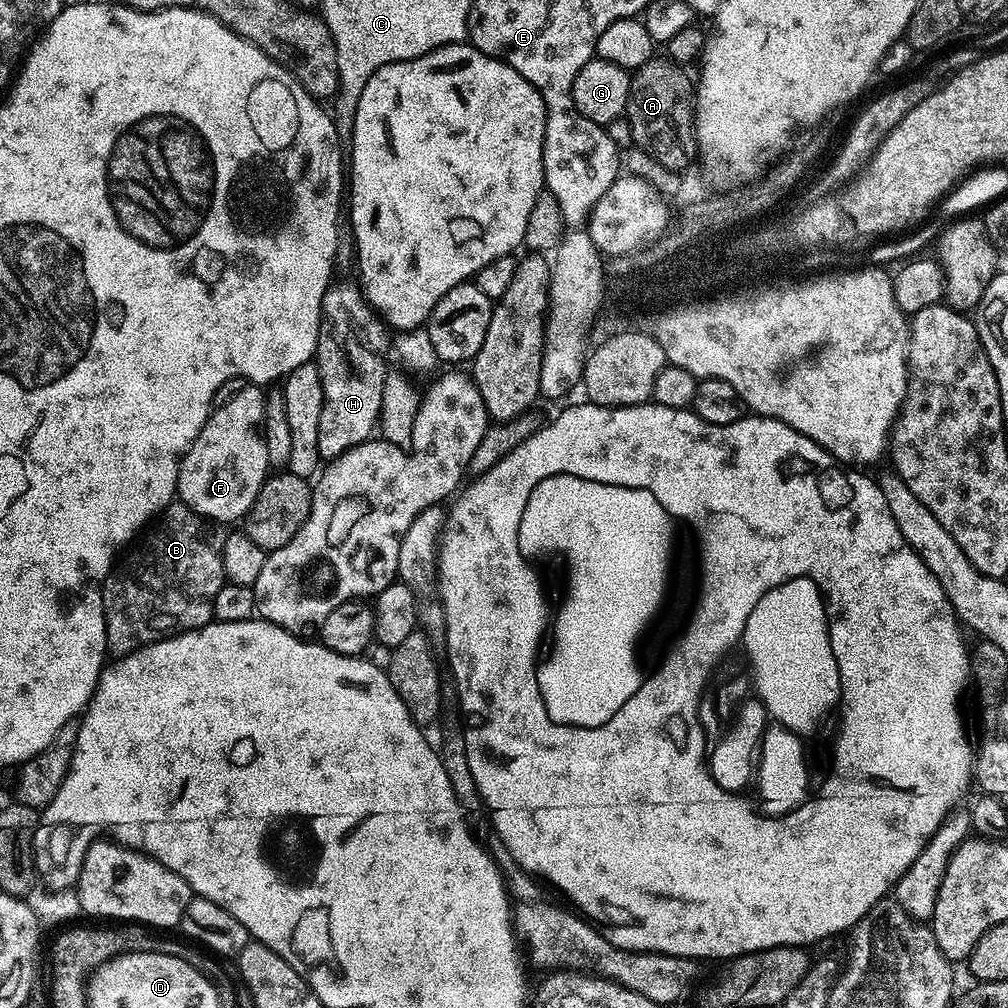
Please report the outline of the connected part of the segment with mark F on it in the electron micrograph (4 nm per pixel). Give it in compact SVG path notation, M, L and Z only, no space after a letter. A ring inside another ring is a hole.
M247 386L241 392L236 392L220 409L209 415L204 428L191 448L184 453L180 462L179 499L188 508L193 508L197 514L213 522L236 520L247 517L252 505L260 497L260 489L270 472L270 465L266 458L266 442L264 441L264 405L266 397L256 386Z

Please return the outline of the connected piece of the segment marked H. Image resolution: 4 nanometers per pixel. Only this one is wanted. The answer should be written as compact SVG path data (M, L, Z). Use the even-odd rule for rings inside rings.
M335 290L325 295L323 311L327 319L329 316L336 324L325 323L322 335L316 339L325 398L318 422L318 450L324 458L337 458L364 443L373 435L372 427L375 429L381 419L386 370L380 364L372 368L372 356L368 353L372 340L362 325L352 324L352 312L359 308L359 302L352 296L343 296Z

